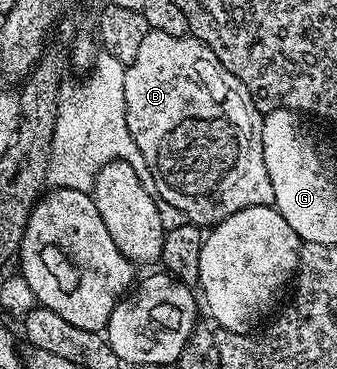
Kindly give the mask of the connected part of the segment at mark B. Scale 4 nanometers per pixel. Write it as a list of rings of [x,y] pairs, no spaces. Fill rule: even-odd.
[[[148,30],[137,57],[125,67],[125,117],[127,128],[149,165],[154,186],[163,187],[162,202],[198,225],[214,225],[233,213],[250,207],[269,207],[274,204],[273,181],[265,169],[263,152],[263,115],[245,85],[229,69],[217,61],[217,57],[200,39],[171,37]],[[195,119],[233,119],[237,129],[251,131],[227,131],[239,139],[239,147],[227,147],[227,165],[221,173],[213,171],[215,183],[207,183],[207,153],[217,155],[217,145],[205,143],[201,149],[189,149],[173,145],[167,155],[163,147],[169,137],[145,137],[153,133],[133,133],[133,127],[185,127]]]

